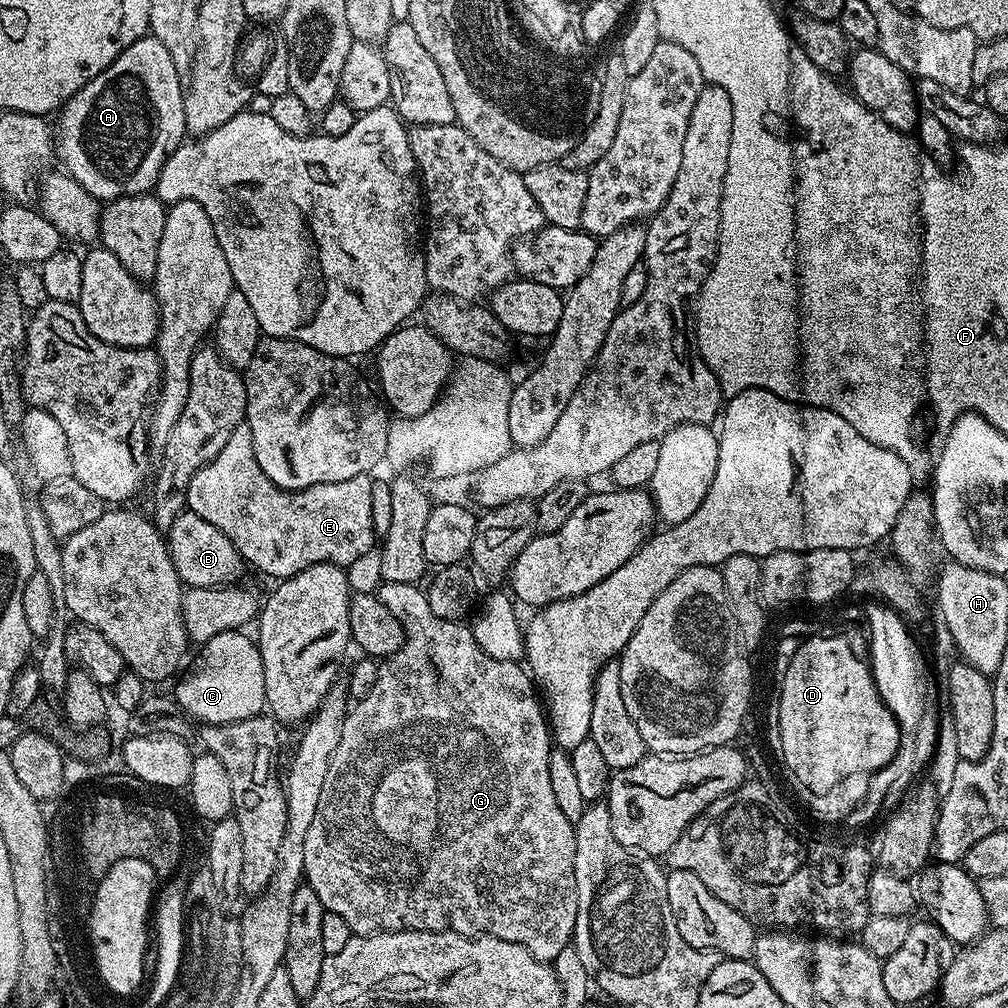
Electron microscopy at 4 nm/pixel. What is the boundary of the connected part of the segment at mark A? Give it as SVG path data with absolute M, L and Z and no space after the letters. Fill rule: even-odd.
M151 34L144 36L138 42L134 42L129 48L122 50L122 54L118 54L118 58L110 66L106 66L106 70L99 72L93 80L82 86L82 90L78 90L69 100L65 100L59 109L60 128L58 124L54 132L54 152L58 160L64 163L61 164L63 171L75 178L91 196L96 197L101 202L111 202L123 196L142 196L151 193L156 187L156 179L168 155L179 144L185 143L186 133L188 132L186 110L184 109L185 91L186 88L182 83L182 78L178 74L173 60L170 59L166 46L162 46L162 42L158 42L155 36Z

